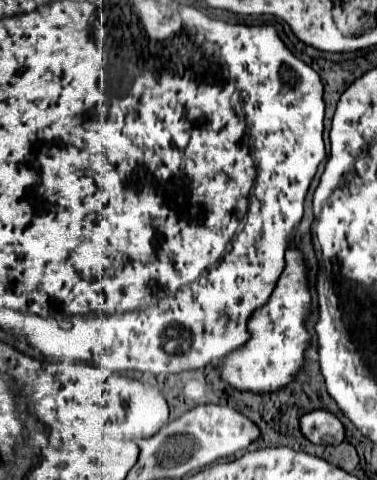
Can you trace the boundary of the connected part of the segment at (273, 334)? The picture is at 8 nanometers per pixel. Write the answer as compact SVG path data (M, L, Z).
M289 248L285 258L287 258L285 272L279 278L269 298L269 304L253 312L253 316L249 318L251 340L241 350L235 350L219 364L221 378L237 390L273 392L289 384L293 380L293 374L303 364L303 354L309 342L309 332L303 328L303 318L309 312L311 296L305 280L303 254L297 248Z

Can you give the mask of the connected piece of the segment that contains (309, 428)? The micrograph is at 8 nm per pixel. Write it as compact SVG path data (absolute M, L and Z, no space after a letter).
M313 410L301 416L301 432L313 444L341 444L345 438L343 424L327 410Z

